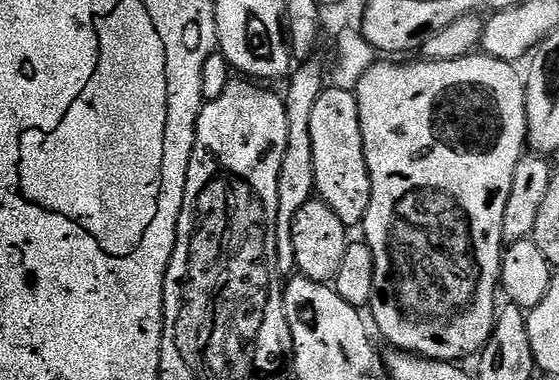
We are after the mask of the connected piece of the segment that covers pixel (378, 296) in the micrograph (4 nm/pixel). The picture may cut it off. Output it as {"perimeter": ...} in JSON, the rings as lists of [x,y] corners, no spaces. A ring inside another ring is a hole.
{"perimeter":[[[471,53],[471,54],[468,54],[468,55],[465,55],[465,56],[464,56],[464,57],[460,57],[460,58],[459,58],[459,59],[457,59],[457,60],[456,60],[456,61],[436,61],[436,60],[435,60],[435,59],[432,59],[432,60],[429,60],[429,61],[417,61],[417,62],[418,62],[418,63],[381,63],[381,61],[375,61],[375,62],[374,62],[374,63],[373,63],[373,64],[372,64],[372,65],[371,65],[371,67],[370,67],[370,68],[369,68],[369,69],[367,69],[367,72],[366,72],[366,73],[364,73],[364,75],[363,75],[363,77],[362,77],[362,78],[361,78],[361,79],[360,79],[360,81],[359,81],[359,85],[358,85],[358,87],[357,87],[357,90],[356,90],[356,94],[357,94],[357,96],[358,96],[358,112],[359,112],[359,113],[360,113],[360,129],[361,129],[361,130],[362,130],[362,140],[363,140],[363,141],[364,141],[364,157],[365,157],[365,158],[366,158],[366,164],[367,164],[367,165],[368,165],[368,173],[369,173],[369,174],[370,174],[370,184],[371,184],[371,185],[372,185],[372,197],[371,197],[371,198],[370,198],[370,204],[369,204],[369,205],[368,205],[368,213],[367,213],[367,214],[366,214],[366,218],[365,218],[365,219],[363,219],[363,220],[362,220],[362,222],[361,222],[361,224],[360,224],[360,227],[361,227],[361,230],[363,230],[363,229],[364,229],[364,230],[366,230],[366,235],[364,235],[364,241],[365,241],[365,243],[366,243],[366,244],[368,244],[368,246],[370,246],[370,252],[371,252],[371,253],[372,253],[372,257],[373,257],[373,258],[374,258],[374,284],[373,284],[373,285],[372,285],[372,293],[371,293],[371,294],[370,294],[370,301],[369,301],[369,304],[368,304],[368,315],[369,315],[369,311],[370,311],[370,315],[371,315],[371,316],[370,316],[370,315],[369,315],[369,318],[370,318],[370,319],[371,319],[371,320],[372,320],[372,323],[373,323],[373,319],[372,319],[372,318],[374,318],[374,323],[375,323],[375,324],[374,324],[374,323],[373,323],[373,326],[374,326],[374,327],[375,327],[375,328],[376,328],[376,331],[377,331],[377,327],[376,327],[376,326],[378,326],[378,331],[379,331],[379,333],[380,333],[380,334],[382,334],[382,335],[383,335],[383,337],[384,337],[384,338],[386,338],[386,339],[387,339],[387,341],[388,341],[388,342],[390,342],[390,344],[389,344],[389,346],[390,346],[390,347],[391,347],[391,348],[394,348],[394,349],[397,349],[397,350],[399,350],[399,351],[409,351],[409,352],[411,352],[411,353],[413,353],[413,354],[416,354],[416,355],[420,355],[420,356],[422,356],[422,358],[423,358],[423,359],[440,359],[440,360],[443,360],[443,361],[466,361],[466,360],[462,360],[462,359],[466,359],[466,358],[468,358],[468,357],[469,357],[469,355],[473,355],[473,357],[474,357],[474,356],[477,356],[477,355],[478,355],[478,354],[479,354],[479,352],[481,352],[481,351],[482,351],[482,349],[483,349],[483,347],[485,347],[485,346],[486,346],[486,343],[487,343],[487,342],[488,342],[488,341],[489,341],[489,339],[490,339],[490,335],[491,335],[491,334],[492,334],[492,333],[493,333],[493,331],[494,331],[494,324],[495,324],[495,318],[496,318],[496,308],[497,308],[497,307],[498,307],[498,306],[499,306],[499,303],[500,303],[500,300],[499,300],[499,301],[498,301],[498,299],[497,299],[497,295],[500,295],[500,280],[501,280],[501,278],[502,278],[502,252],[503,252],[503,250],[504,250],[504,244],[503,244],[503,241],[502,241],[502,234],[503,234],[503,233],[504,233],[504,209],[505,209],[505,207],[507,207],[507,206],[508,206],[508,193],[512,193],[512,177],[513,177],[513,176],[514,176],[514,174],[515,174],[515,173],[516,173],[516,165],[517,165],[517,164],[518,164],[518,163],[519,163],[519,162],[520,162],[520,160],[522,160],[522,156],[523,156],[523,154],[524,154],[524,152],[525,152],[525,151],[526,151],[526,150],[527,150],[527,146],[526,146],[526,84],[525,84],[525,82],[524,82],[524,79],[523,79],[523,76],[522,76],[522,75],[521,75],[521,74],[520,74],[520,71],[519,71],[519,75],[518,75],[518,71],[517,71],[517,70],[518,70],[518,69],[519,69],[519,68],[518,68],[518,67],[517,67],[517,66],[515,66],[515,64],[513,64],[513,63],[505,63],[505,62],[504,62],[504,61],[500,61],[500,60],[499,60],[499,59],[493,59],[493,58],[492,58],[492,56],[490,56],[490,55],[488,55],[488,54],[485,54],[485,53]]]}

